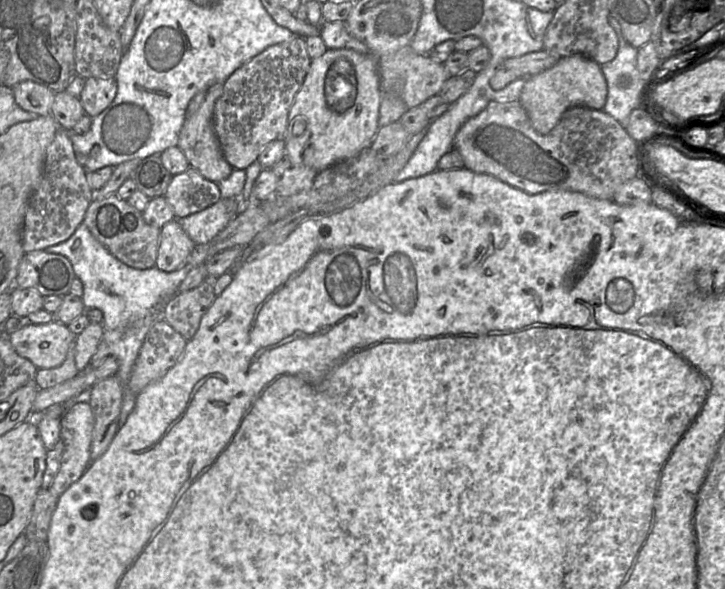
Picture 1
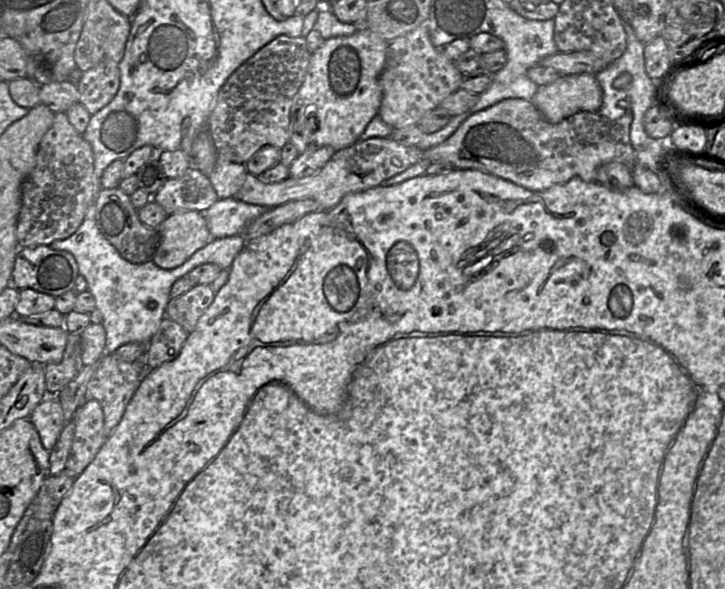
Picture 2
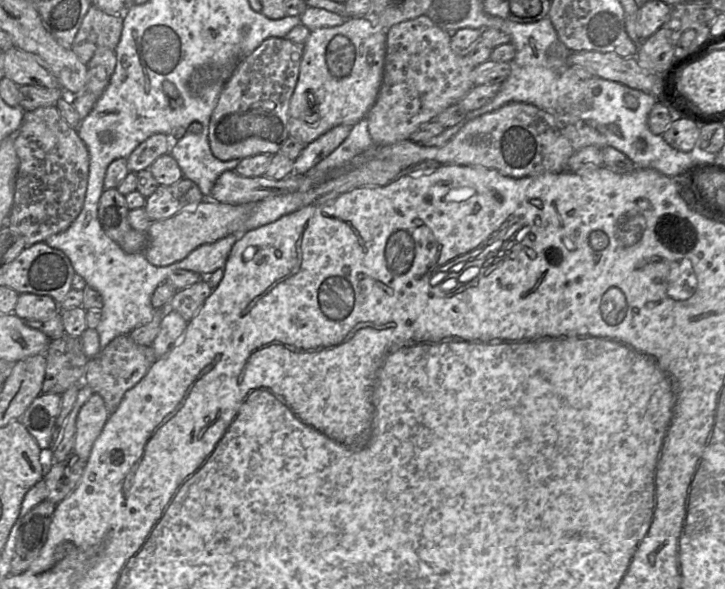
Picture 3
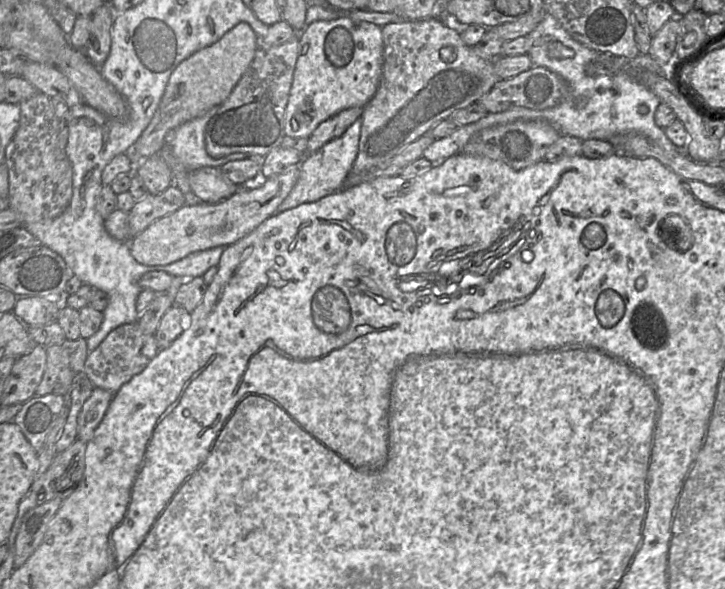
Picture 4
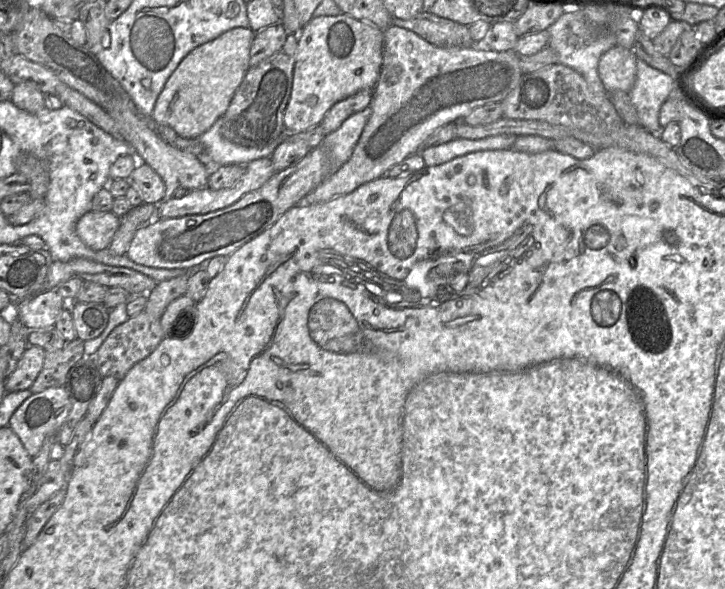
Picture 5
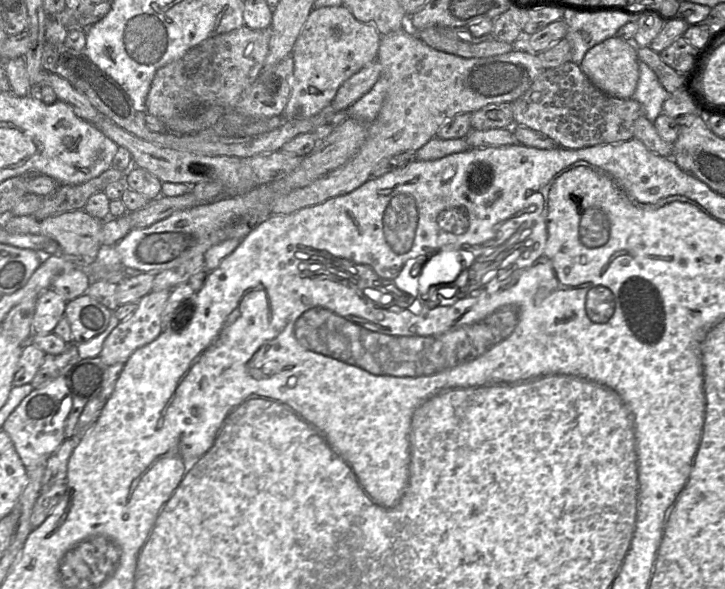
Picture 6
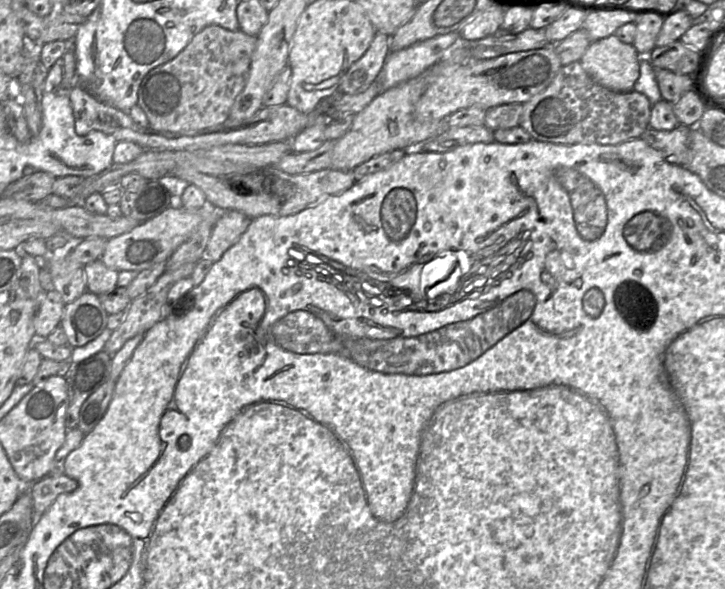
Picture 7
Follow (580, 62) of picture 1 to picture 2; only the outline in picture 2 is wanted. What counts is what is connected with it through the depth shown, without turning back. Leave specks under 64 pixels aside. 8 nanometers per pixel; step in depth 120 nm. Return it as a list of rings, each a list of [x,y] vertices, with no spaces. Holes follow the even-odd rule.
[[[594,74],[561,76],[553,83],[538,86],[531,102],[549,123],[555,124],[580,111],[598,112],[602,104],[602,88]]]

